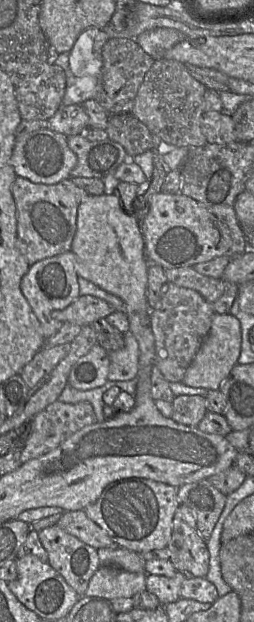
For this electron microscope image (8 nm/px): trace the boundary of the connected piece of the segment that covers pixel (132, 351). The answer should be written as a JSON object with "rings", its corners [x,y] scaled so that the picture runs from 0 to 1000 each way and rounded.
{"rings":[[[516,534],[488,537],[484,559],[429,566],[429,613],[508,613],[539,606],[547,595],[547,553]]]}

